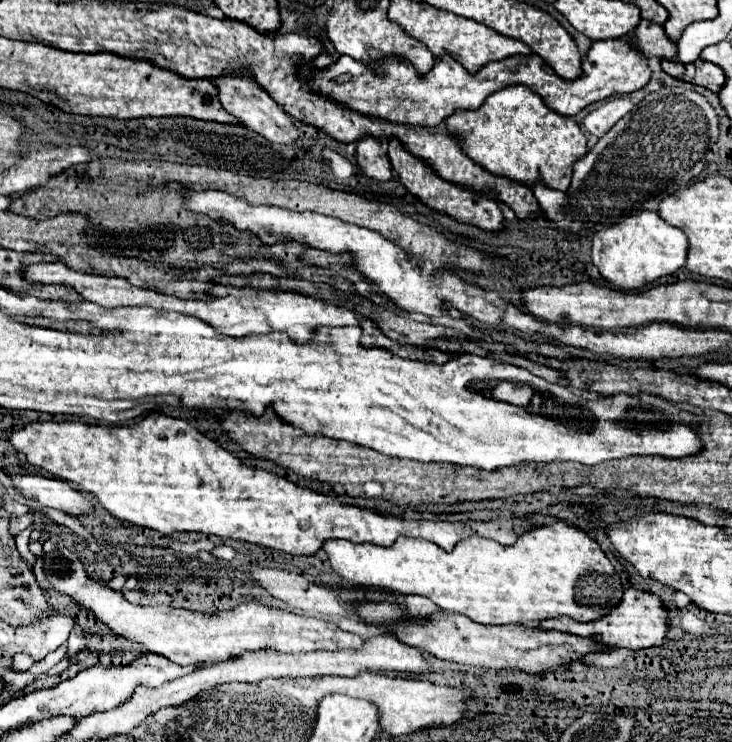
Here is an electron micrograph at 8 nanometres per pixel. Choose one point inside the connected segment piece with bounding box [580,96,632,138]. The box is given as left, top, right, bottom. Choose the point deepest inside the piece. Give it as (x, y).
(598, 122)

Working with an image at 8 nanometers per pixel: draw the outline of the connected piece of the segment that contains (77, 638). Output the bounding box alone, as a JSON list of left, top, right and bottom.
[68,624,87,655]

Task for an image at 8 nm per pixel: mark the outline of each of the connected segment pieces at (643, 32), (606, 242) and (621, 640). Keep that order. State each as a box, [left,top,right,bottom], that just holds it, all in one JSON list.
[[630,20,676,58],[592,212,688,290],[536,588,666,650]]

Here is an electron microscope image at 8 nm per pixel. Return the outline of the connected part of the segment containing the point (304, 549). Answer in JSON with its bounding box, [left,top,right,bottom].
[10,412,534,556]

